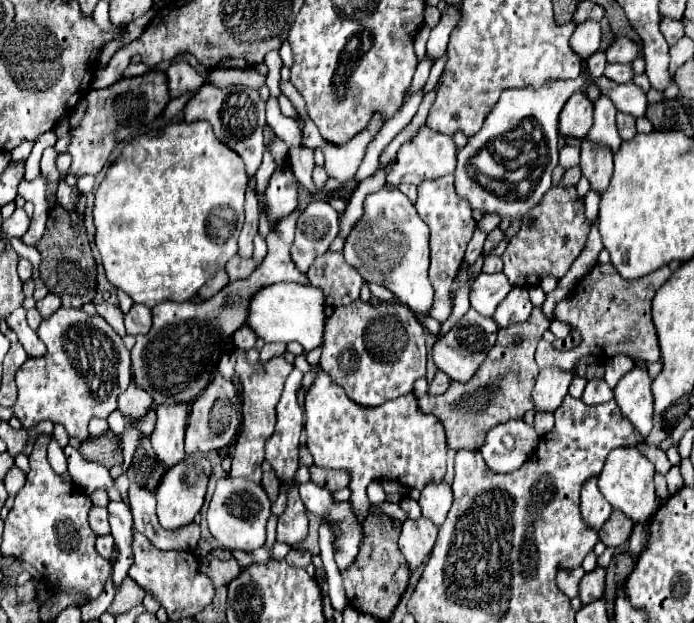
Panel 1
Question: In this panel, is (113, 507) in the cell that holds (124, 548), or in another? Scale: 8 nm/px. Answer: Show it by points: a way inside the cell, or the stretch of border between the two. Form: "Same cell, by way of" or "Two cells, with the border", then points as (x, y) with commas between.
Same cell, by way of (127, 521)

